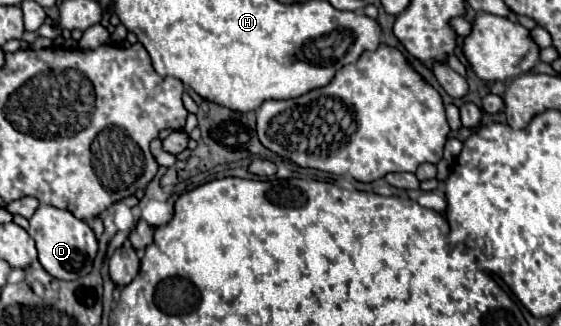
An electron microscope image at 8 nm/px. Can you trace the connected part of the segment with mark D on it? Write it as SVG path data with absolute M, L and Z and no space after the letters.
M41 204L29 220L29 236L35 240L41 266L59 280L77 280L91 272L97 254L97 238L87 222L75 218L69 210Z

